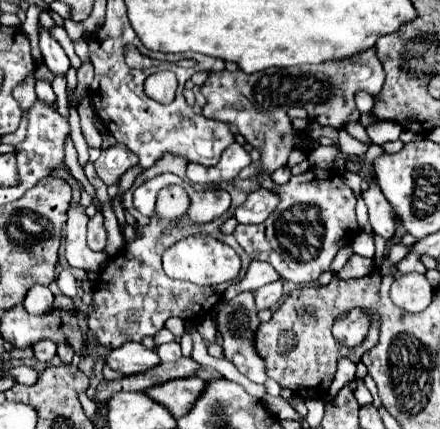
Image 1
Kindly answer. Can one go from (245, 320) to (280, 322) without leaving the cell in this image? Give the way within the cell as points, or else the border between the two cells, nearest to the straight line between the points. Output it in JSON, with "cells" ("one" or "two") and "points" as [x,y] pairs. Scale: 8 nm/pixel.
{"cells":"two","points":[[260,324],[259,328],[257,329],[256,335],[254,336],[254,346],[256,347],[257,355],[260,355],[261,359],[264,359],[268,378]]}

